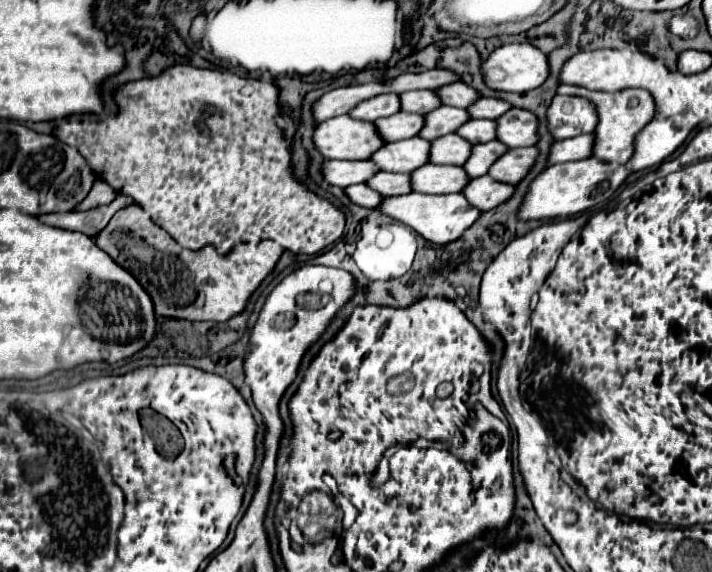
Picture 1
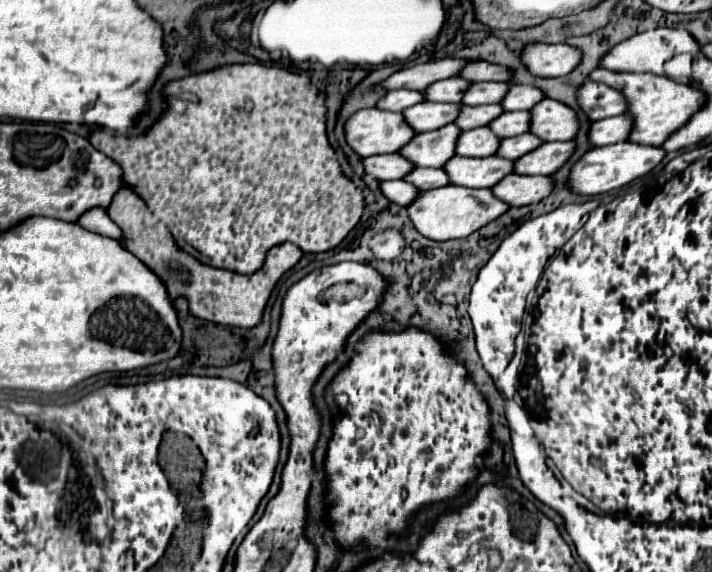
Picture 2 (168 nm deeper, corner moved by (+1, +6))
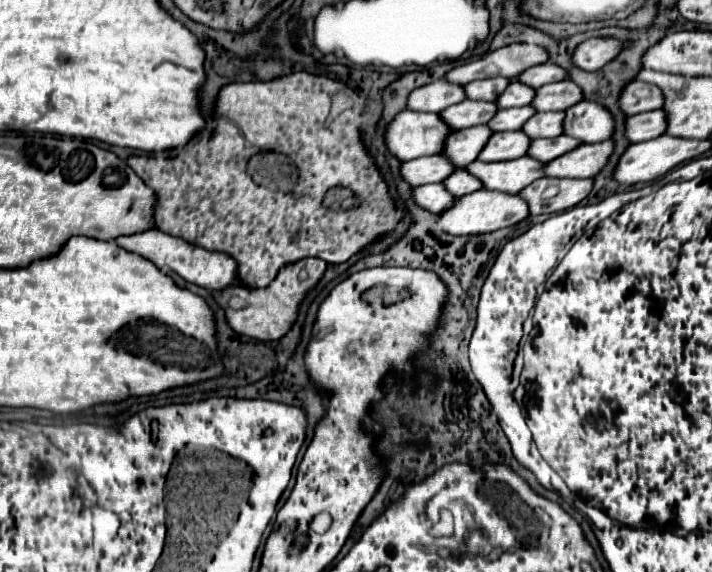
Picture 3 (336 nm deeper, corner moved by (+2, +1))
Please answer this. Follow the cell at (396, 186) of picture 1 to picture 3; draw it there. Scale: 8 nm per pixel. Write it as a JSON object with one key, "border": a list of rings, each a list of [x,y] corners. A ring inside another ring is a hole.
{"border":[[[457,170],[455,174],[451,174],[445,182],[447,190],[455,196],[465,196],[465,194],[471,194],[471,192],[477,192],[481,190],[481,180],[473,178],[473,174],[469,174],[467,170]]]}

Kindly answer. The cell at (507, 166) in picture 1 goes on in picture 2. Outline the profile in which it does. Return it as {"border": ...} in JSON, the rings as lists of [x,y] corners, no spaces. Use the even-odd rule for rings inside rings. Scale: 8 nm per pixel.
{"border":[[[542,143],[534,151],[514,161],[514,173],[518,175],[552,175],[574,151],[574,143]]]}

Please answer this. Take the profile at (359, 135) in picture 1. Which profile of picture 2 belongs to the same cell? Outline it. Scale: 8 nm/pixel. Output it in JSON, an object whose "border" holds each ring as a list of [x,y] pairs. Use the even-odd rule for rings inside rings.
{"border":[[[360,109],[344,125],[348,147],[360,157],[396,153],[404,147],[414,131],[406,125],[400,113],[380,109]]]}

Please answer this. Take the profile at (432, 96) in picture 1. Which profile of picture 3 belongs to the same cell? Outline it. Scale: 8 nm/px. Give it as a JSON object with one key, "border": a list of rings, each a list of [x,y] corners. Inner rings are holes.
{"border":[[[487,78],[487,80],[477,80],[477,82],[469,82],[465,84],[465,92],[467,98],[471,100],[495,100],[499,98],[499,94],[511,84],[509,78]]]}

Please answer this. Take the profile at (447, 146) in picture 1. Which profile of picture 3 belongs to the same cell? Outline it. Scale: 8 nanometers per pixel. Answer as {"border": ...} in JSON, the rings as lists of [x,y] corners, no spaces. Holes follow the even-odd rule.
{"border":[[[517,130],[517,132],[497,132],[491,136],[483,152],[479,154],[481,162],[503,162],[503,160],[515,160],[527,154],[531,146],[531,138]]]}

